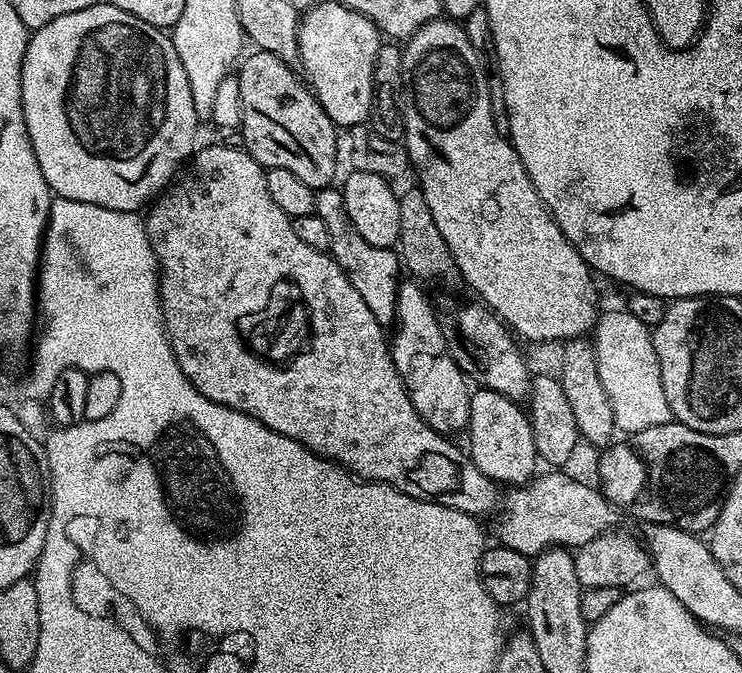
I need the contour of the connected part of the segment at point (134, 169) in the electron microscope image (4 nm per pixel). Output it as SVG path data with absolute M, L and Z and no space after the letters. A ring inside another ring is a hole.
M93 2L90 6L86 6L86 10L74 10L74 14L62 14L54 18L54 22L46 22L46 26L35 29L29 35L22 62L20 89L24 103L26 130L30 134L34 158L38 158L38 166L42 166L42 178L46 178L48 187L59 199L90 202L90 206L106 206L106 210L139 213L145 206L151 205L156 197L173 183L174 177L185 167L189 157L197 151L198 117L194 110L194 98L190 95L190 82L186 78L186 70L182 70L182 58L178 58L178 50L174 50L171 35L163 28L150 26L150 22L142 22L142 18L134 18L134 14L126 14L126 10L118 10L118 6L110 2L104 4Z

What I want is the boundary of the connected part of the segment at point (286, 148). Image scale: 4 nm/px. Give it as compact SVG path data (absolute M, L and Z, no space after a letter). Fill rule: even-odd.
M252 50L252 53L243 57L238 68L240 77L240 89L242 90L242 122L240 128L244 132L243 147L253 158L263 164L265 169L277 168L278 170L290 170L306 182L314 190L329 187L336 176L336 132L337 125L322 110L322 106L316 100L316 93L303 79L296 77L296 68L291 64L282 62L269 52Z

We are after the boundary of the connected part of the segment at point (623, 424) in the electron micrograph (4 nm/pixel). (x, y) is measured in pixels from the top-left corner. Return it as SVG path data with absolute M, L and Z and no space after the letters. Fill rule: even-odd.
M627 310L599 313L594 329L594 347L598 378L606 389L606 398L614 410L617 429L624 434L641 432L650 426L667 424L673 419L666 394L662 390L660 359L654 350L649 325L638 322Z

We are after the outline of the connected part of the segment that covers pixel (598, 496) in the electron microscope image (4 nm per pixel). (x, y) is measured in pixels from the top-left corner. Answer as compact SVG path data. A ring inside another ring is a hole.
M548 470L548 473L545 476L537 475L535 478L528 481L526 484L521 484L519 486L513 487L511 489L512 492L503 497L502 500L502 511L499 513L500 521L496 524L496 536L501 545L505 548L509 548L510 550L518 550L521 552L523 556L529 558L535 558L540 555L540 553L545 552L550 547L559 546L562 548L567 548L569 550L575 550L577 548L581 548L582 546L586 546L586 542L594 542L594 538L598 538L604 532L613 531L617 527L616 524L616 516L618 516L618 509L614 507L613 504L610 503L608 499L605 498L604 493L600 491L599 487L593 486L592 488L588 484L583 484L580 480L575 480L572 476L567 476L564 473L564 470Z

